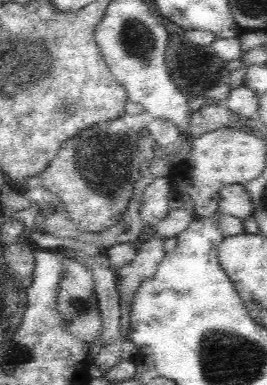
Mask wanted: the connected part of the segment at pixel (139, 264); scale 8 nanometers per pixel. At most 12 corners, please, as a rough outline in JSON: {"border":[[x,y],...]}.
{"border":[[151,236],[130,263],[114,271],[121,304],[131,306],[166,254]]}

